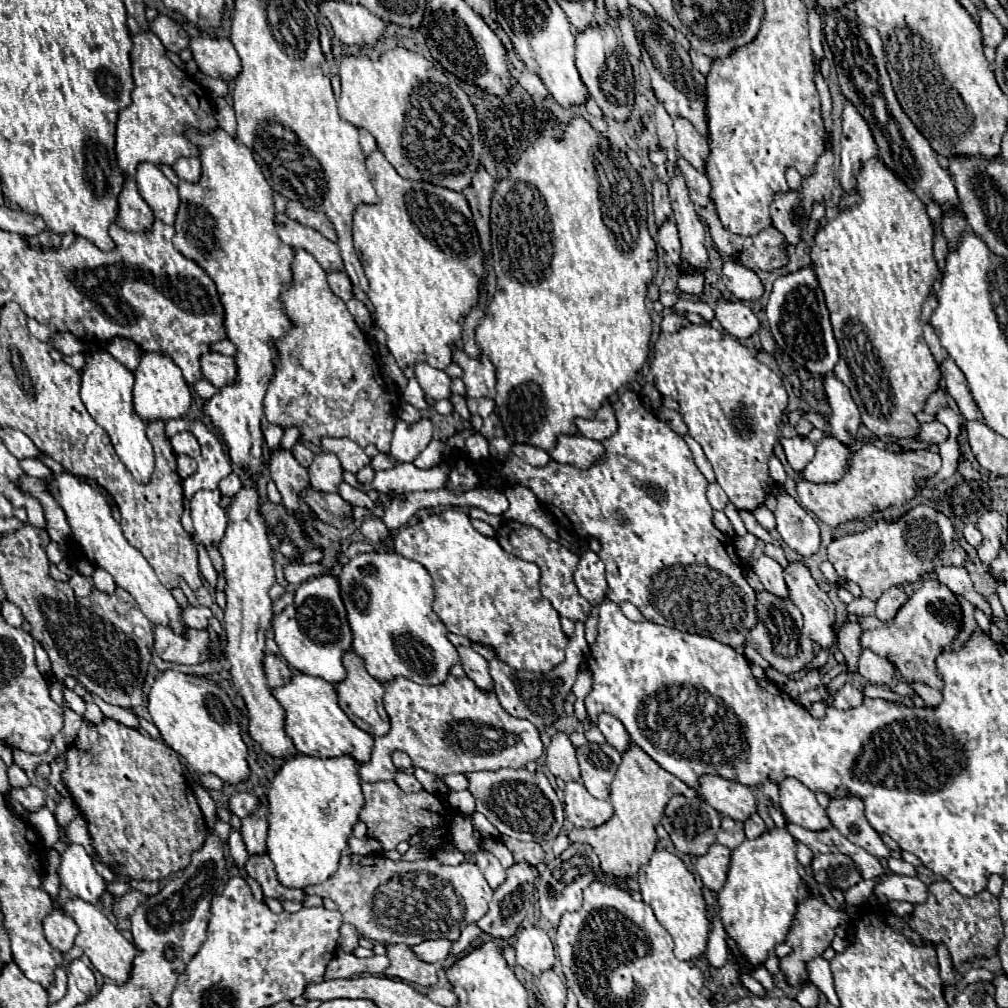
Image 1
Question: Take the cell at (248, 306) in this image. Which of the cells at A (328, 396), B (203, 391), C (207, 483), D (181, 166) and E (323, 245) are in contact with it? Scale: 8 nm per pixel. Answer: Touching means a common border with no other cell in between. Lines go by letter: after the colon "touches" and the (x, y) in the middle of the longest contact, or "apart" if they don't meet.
A: touches (282, 337)
B: touches (212, 395)
C: touches (224, 447)
D: touches (200, 175)
E: touches (279, 236)

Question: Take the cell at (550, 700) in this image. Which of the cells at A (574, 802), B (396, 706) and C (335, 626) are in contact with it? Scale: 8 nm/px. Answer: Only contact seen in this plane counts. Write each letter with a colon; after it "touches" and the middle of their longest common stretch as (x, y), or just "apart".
A: apart
B: touches (513, 715)
C: apart

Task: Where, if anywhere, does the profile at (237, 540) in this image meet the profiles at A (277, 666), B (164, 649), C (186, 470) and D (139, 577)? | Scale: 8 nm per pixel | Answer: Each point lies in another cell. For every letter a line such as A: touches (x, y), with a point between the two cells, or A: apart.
A: touches (264, 673)
B: touches (225, 644)
C: apart
D: apart

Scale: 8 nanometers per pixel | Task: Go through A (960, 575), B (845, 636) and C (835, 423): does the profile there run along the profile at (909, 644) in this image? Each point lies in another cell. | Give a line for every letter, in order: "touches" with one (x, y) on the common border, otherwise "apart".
A: touches (945, 585)
B: touches (860, 640)
C: apart

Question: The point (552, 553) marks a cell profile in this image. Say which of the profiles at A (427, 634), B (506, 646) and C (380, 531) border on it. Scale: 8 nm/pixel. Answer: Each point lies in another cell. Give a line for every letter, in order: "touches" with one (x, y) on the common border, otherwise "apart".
A: apart
B: touches (537, 567)
C: apart

